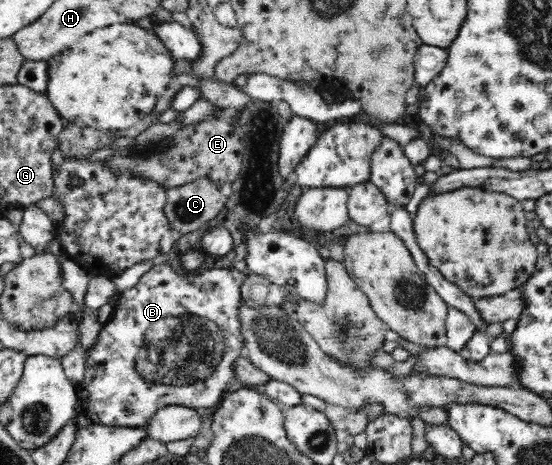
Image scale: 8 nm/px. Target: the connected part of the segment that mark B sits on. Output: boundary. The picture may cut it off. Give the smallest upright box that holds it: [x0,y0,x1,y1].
[76,264,245,426]

